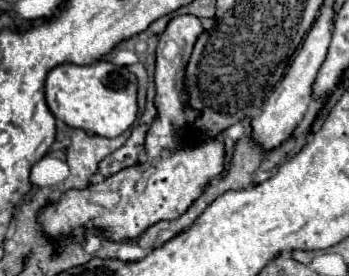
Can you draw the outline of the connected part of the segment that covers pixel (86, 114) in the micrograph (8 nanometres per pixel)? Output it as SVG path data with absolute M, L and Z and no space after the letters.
M108 60L90 66L62 64L50 70L46 78L46 102L52 114L70 128L80 128L104 138L116 138L136 122L136 90L138 78L128 68L116 66Z

